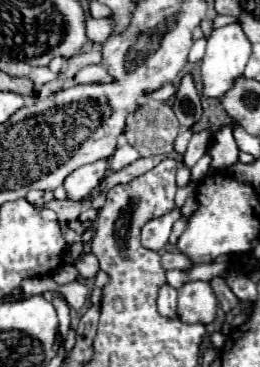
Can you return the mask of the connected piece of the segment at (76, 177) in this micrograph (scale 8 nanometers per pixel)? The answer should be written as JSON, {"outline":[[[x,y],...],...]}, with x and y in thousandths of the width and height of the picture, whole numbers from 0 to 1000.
{"outline":[[[412,433],[319,450],[312,460],[288,460],[258,488],[250,488],[250,515],[258,515],[258,537],[265,542],[335,542],[350,531],[350,520],[388,499],[388,488],[404,482],[412,466]]]}

